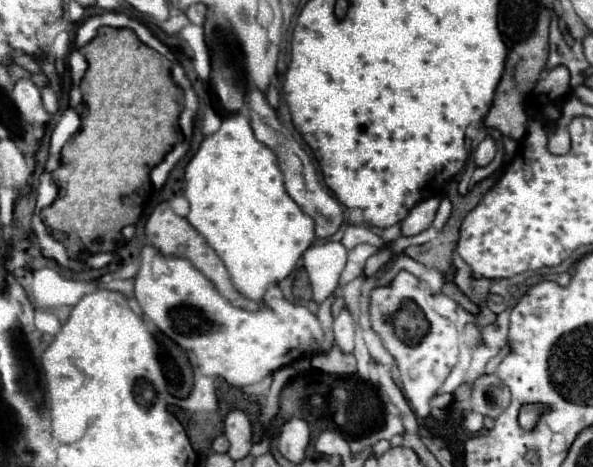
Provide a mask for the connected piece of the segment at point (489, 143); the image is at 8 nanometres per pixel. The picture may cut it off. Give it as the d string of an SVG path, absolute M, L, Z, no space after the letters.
M486 137L474 151L474 163L478 167L486 167L494 159L494 155L496 155L496 143L492 137Z

